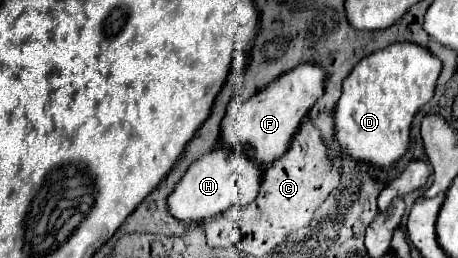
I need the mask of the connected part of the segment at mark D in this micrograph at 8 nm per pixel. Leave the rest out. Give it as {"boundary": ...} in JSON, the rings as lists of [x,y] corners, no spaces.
{"boundary":[[[412,42],[390,44],[388,48],[378,50],[366,56],[362,62],[358,62],[350,72],[350,76],[346,78],[342,96],[338,100],[338,106],[334,108],[334,138],[340,144],[340,152],[356,162],[366,162],[380,170],[396,166],[400,158],[408,152],[410,126],[414,114],[422,104],[426,104],[432,98],[440,70],[442,70],[440,58],[436,58],[428,48]]]}

